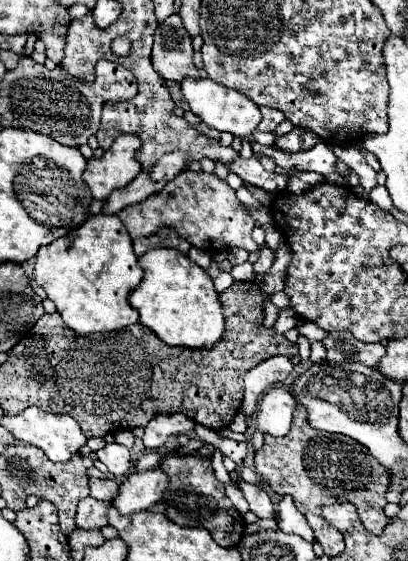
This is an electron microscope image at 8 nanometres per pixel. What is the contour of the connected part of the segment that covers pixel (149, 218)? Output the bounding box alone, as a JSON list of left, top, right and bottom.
[118,171,258,253]

